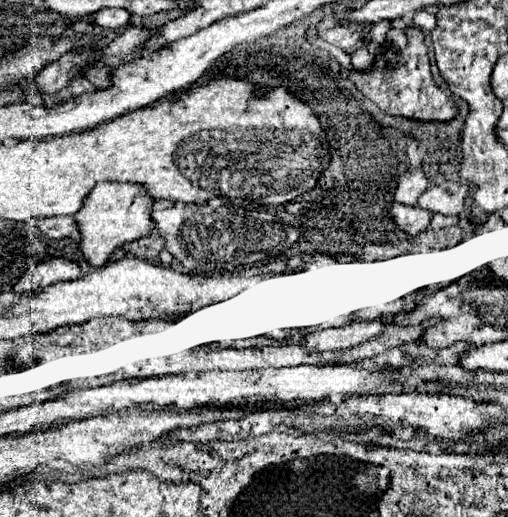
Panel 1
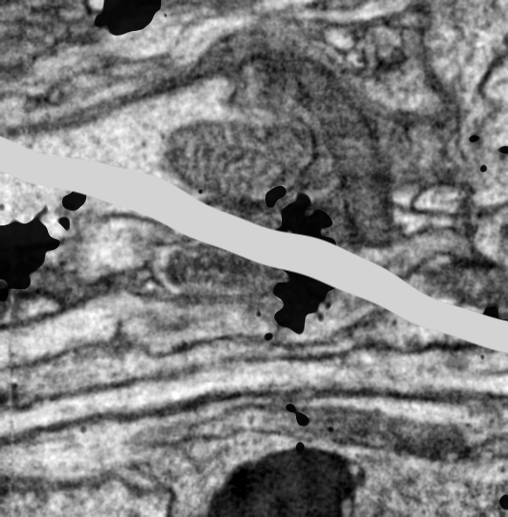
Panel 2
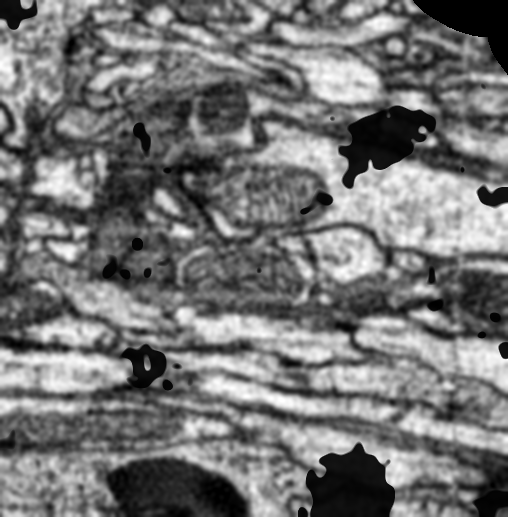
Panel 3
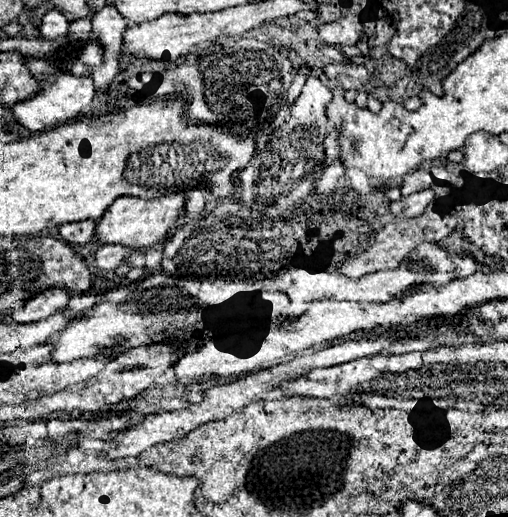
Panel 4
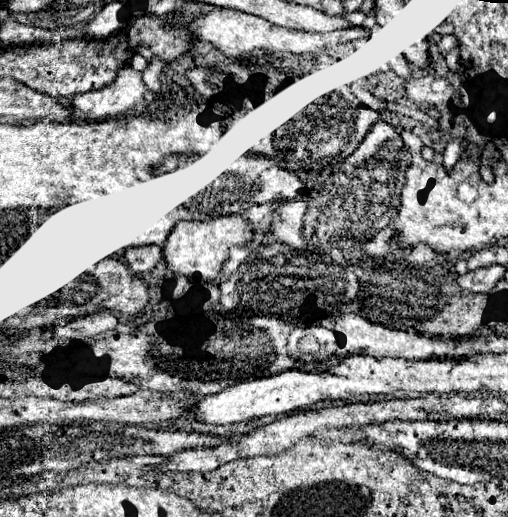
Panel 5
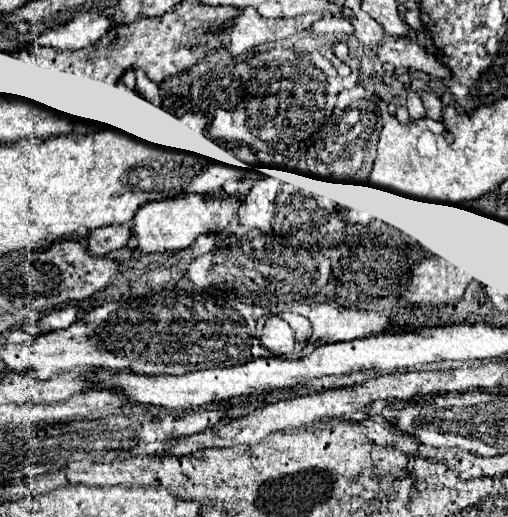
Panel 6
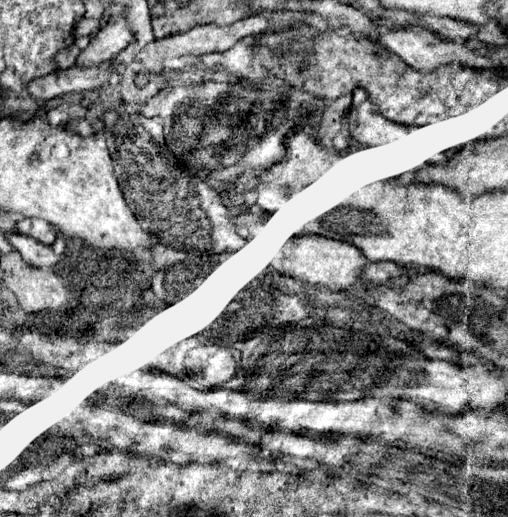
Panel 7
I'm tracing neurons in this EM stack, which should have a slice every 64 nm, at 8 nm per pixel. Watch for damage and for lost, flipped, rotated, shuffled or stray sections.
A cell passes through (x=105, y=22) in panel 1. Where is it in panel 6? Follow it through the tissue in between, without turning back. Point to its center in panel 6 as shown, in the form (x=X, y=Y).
(x=84, y=30)

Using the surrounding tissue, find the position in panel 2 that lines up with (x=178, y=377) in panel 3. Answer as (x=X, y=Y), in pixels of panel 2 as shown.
(x=289, y=372)

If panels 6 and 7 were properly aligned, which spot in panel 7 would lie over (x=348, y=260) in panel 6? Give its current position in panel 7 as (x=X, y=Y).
(x=134, y=272)

